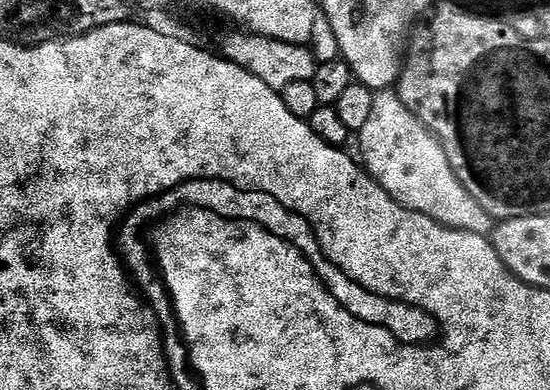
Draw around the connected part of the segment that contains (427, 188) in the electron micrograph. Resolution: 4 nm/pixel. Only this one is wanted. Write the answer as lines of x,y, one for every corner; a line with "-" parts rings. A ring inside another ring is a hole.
388,88
376,93
369,121
366,122
365,128
357,131
357,142
358,138
359,150
363,153
361,162
367,173
389,197
397,200
397,204
403,209
421,212
435,222
448,226
451,230
464,230
470,234
484,236
492,233
491,214
485,212
485,208
481,208
481,204
477,204
477,200
473,200
473,196
469,196
465,184
461,184
461,180
457,180
439,141
420,124
417,116
413,116
413,112
409,112
409,108
405,108
405,104
394,89

